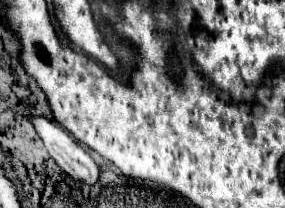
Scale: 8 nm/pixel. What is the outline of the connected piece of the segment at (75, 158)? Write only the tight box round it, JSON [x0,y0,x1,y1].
[30,116,100,184]

